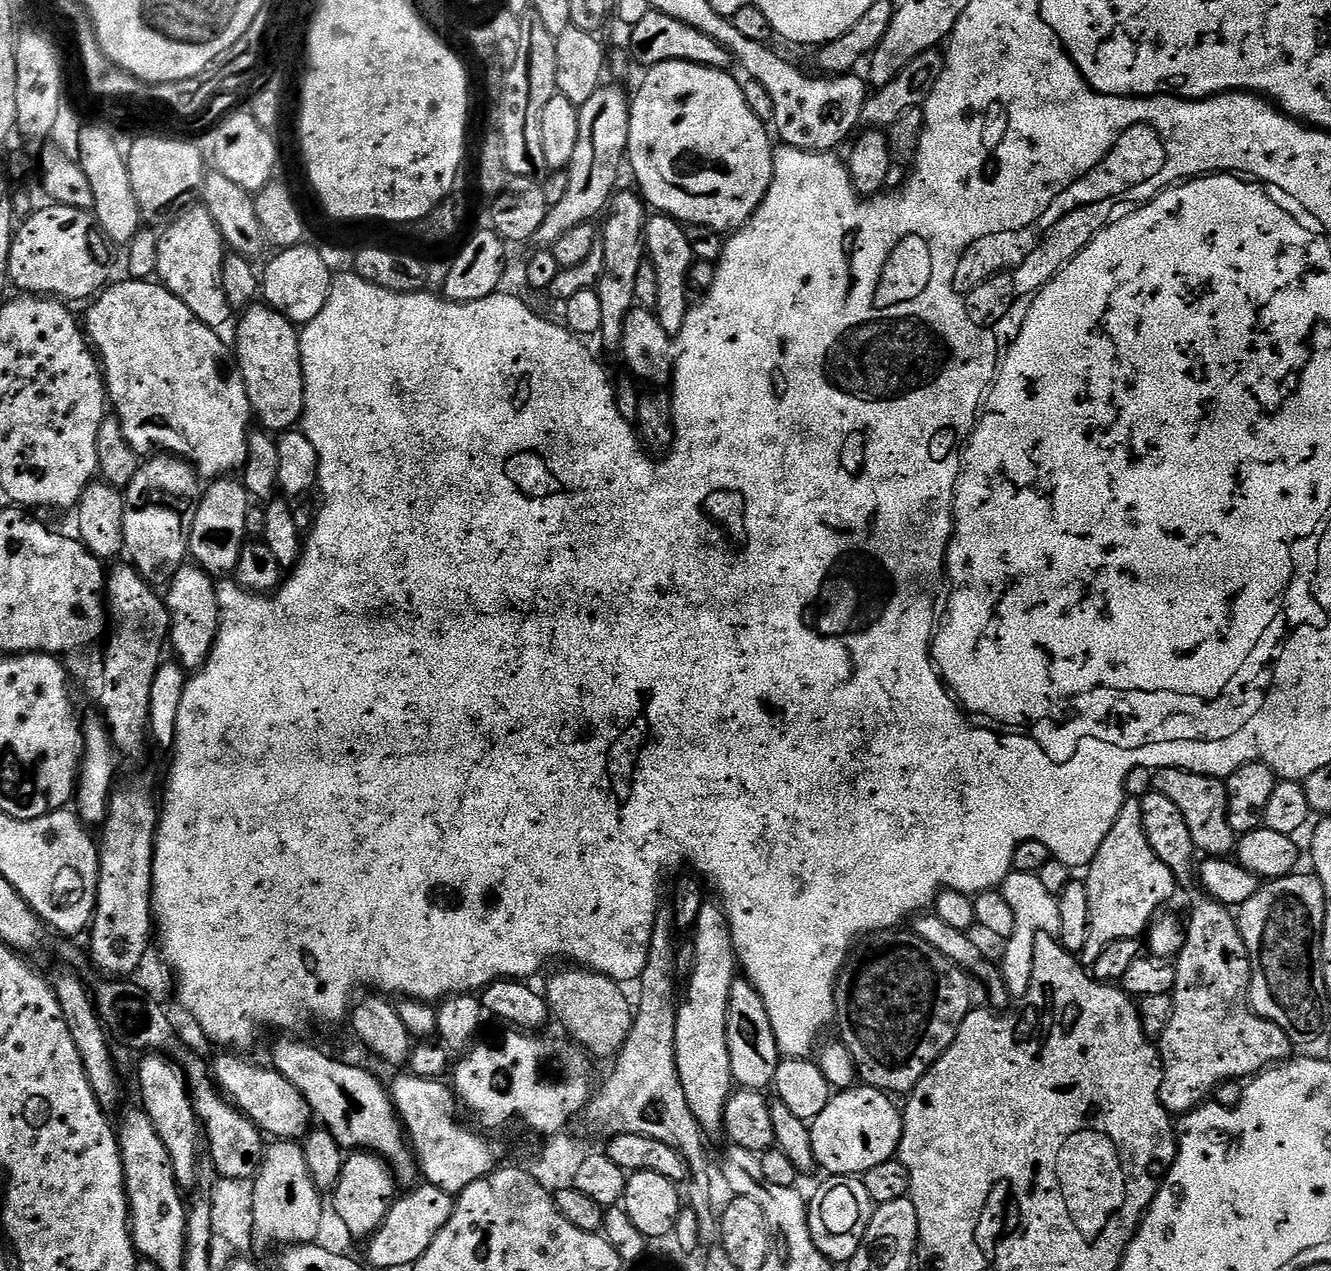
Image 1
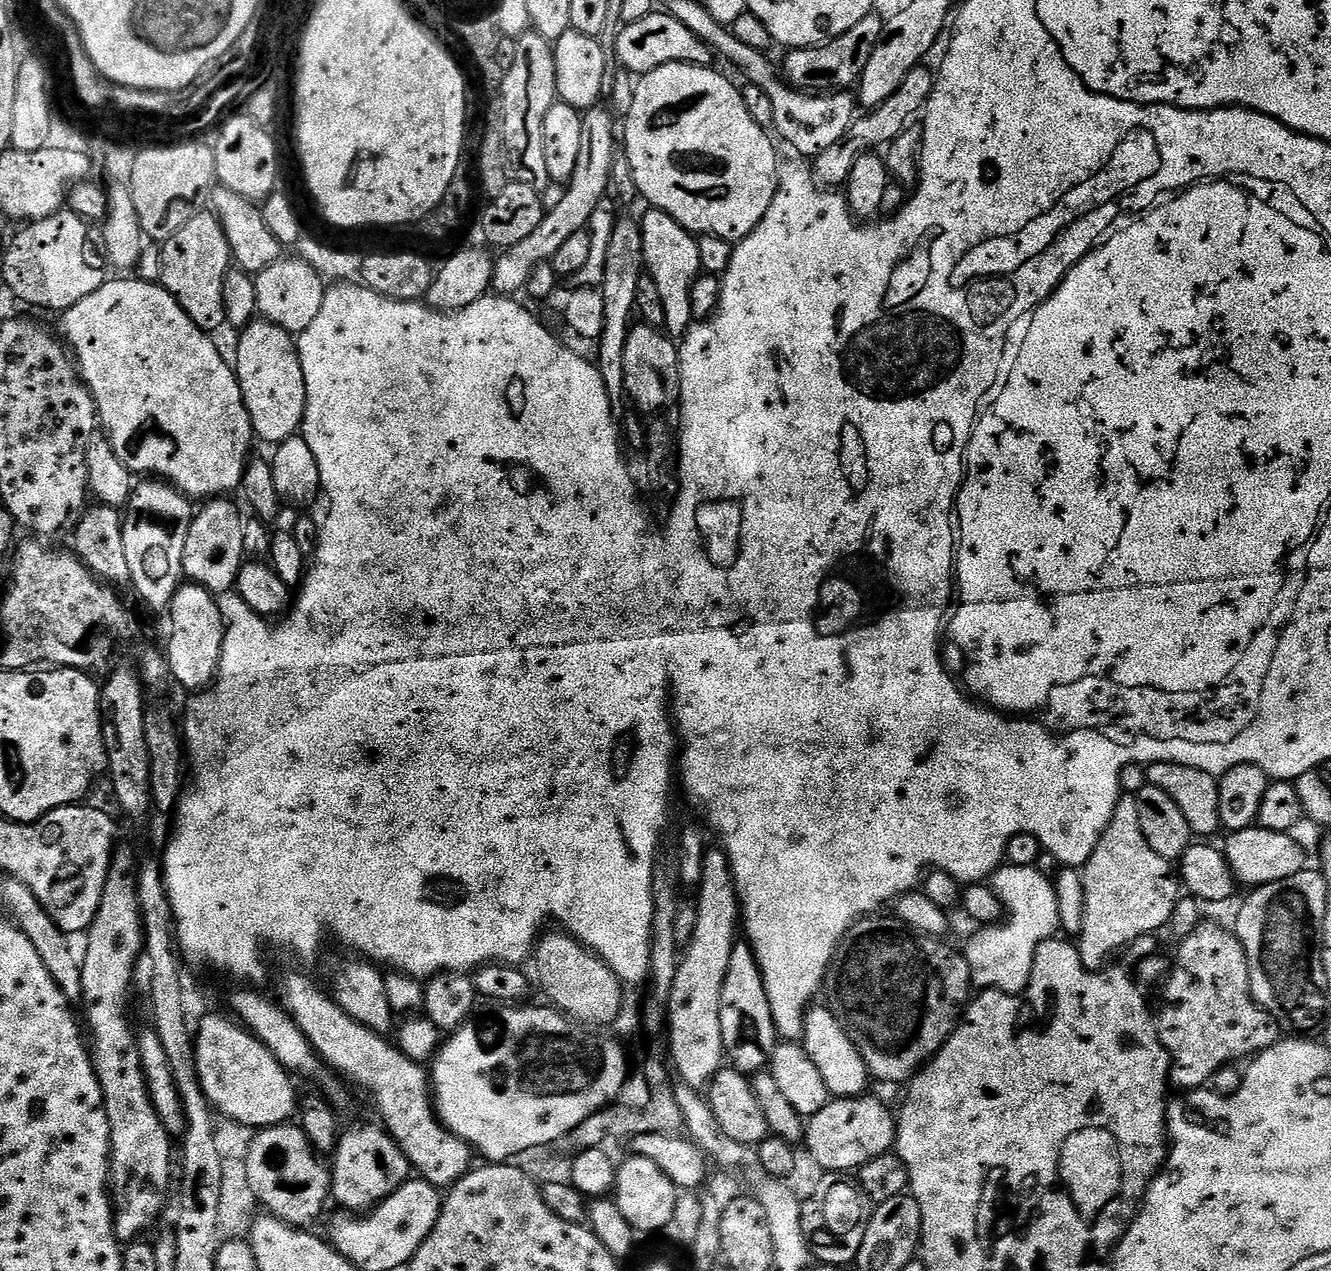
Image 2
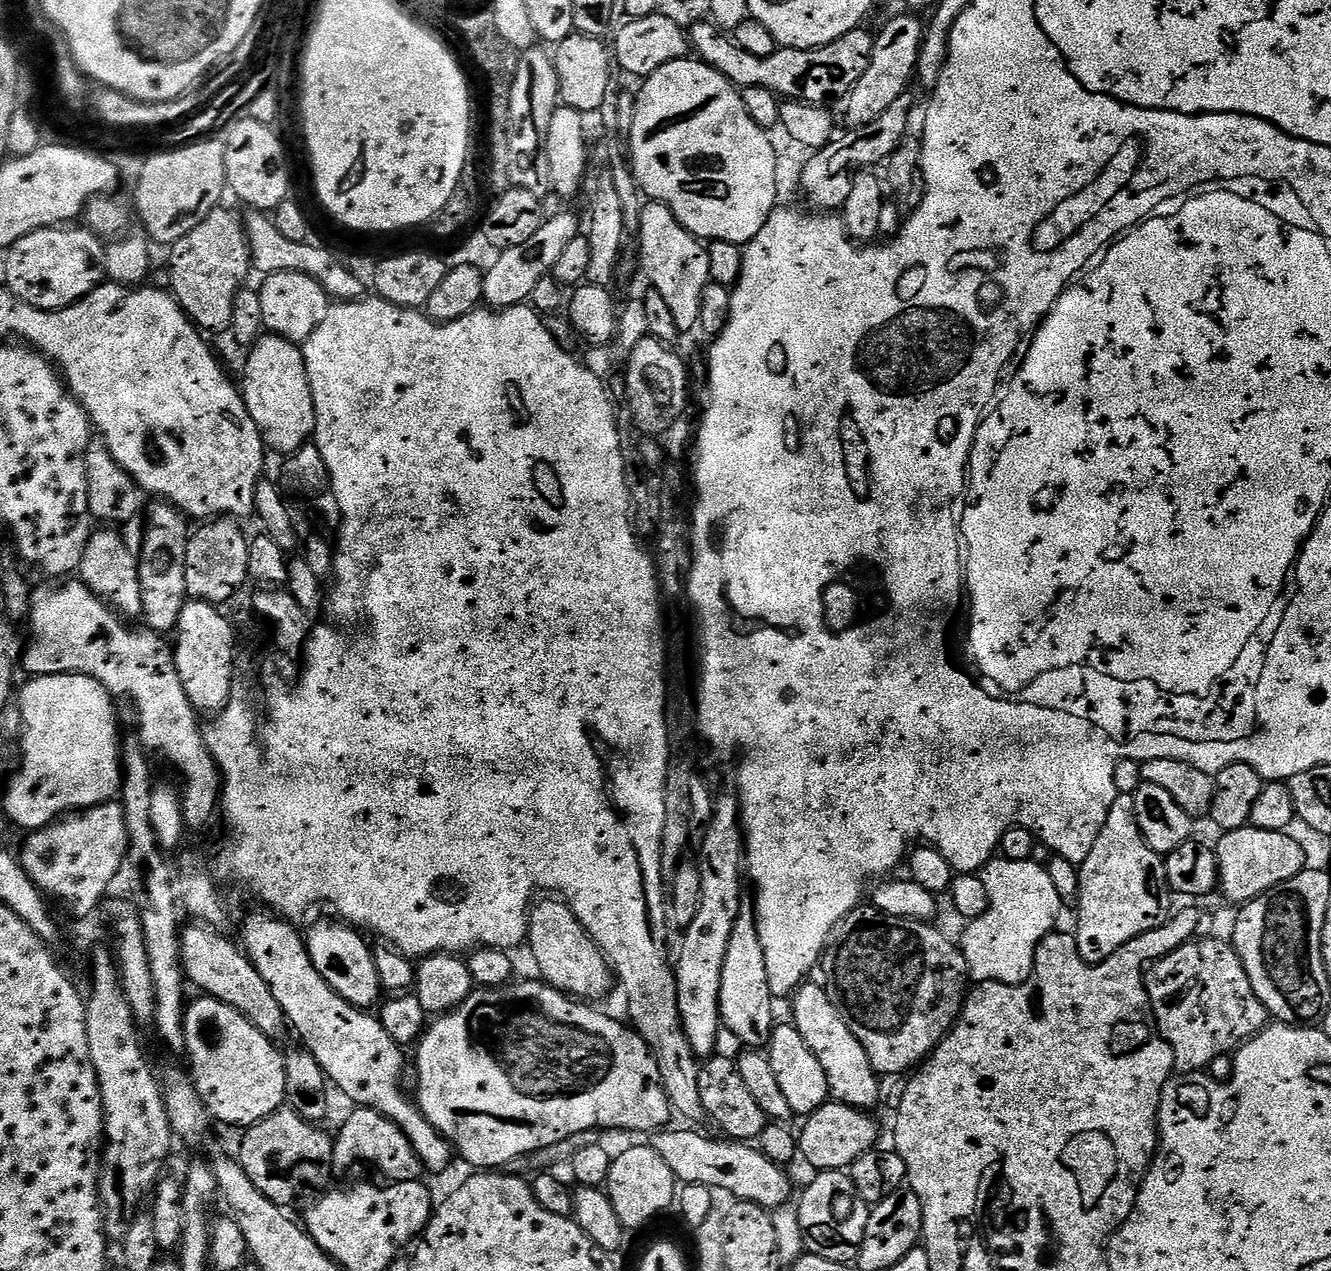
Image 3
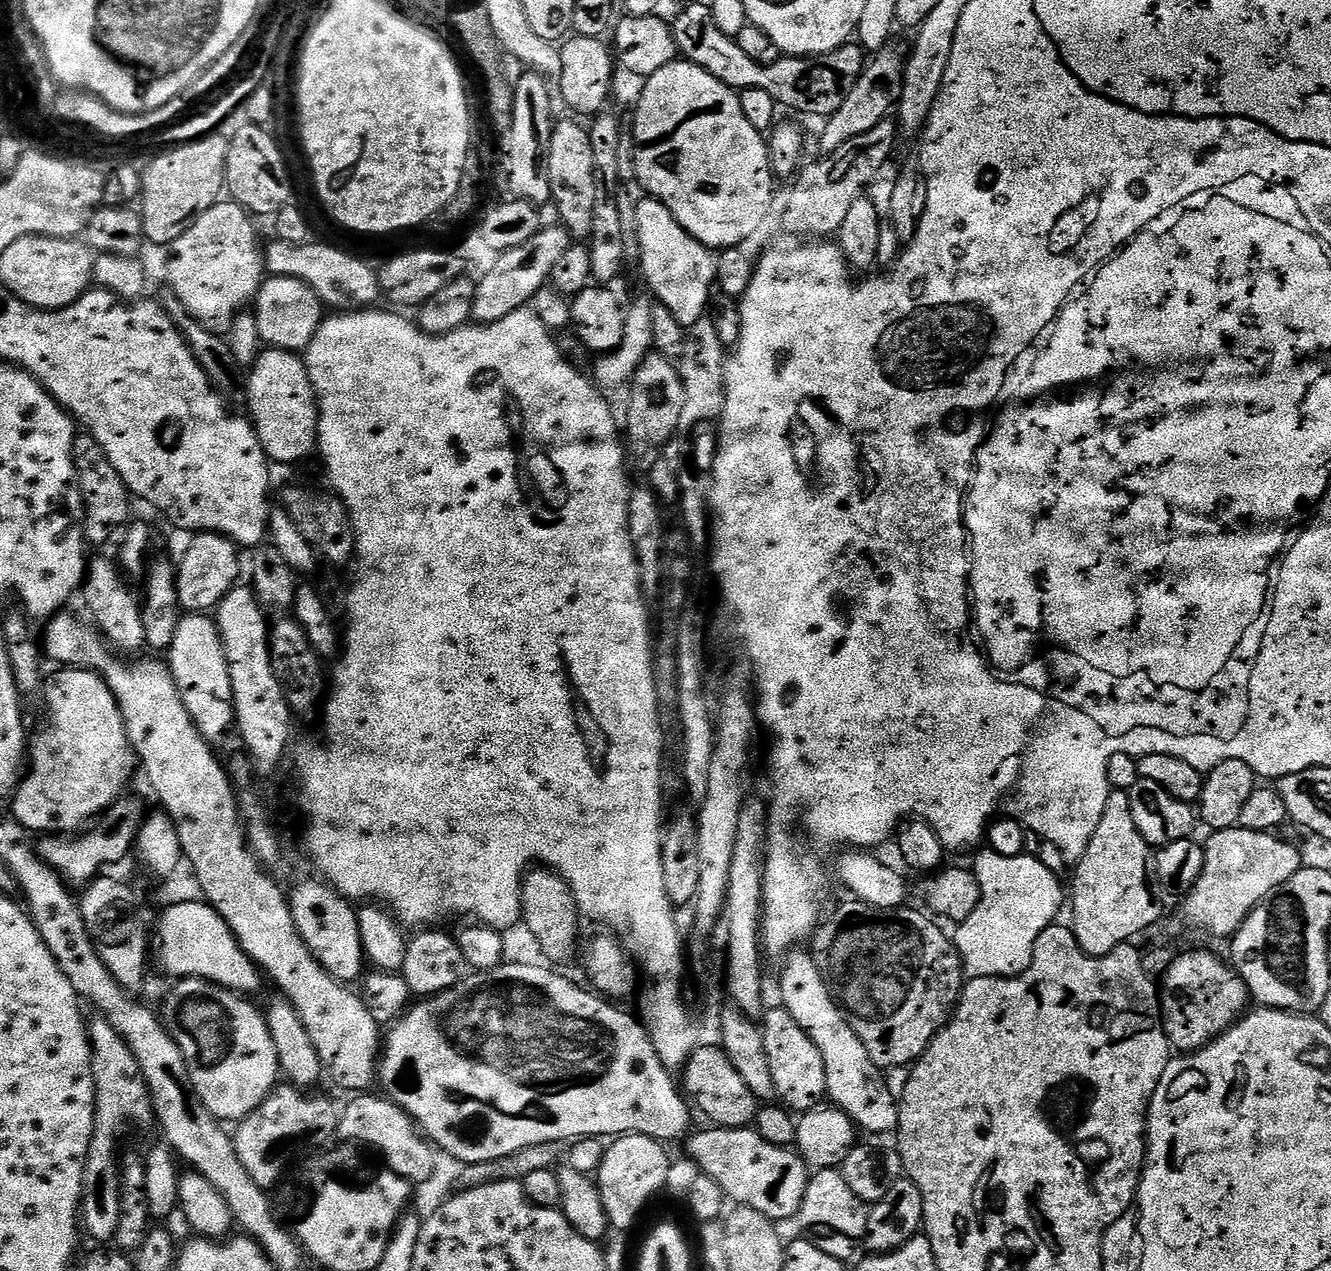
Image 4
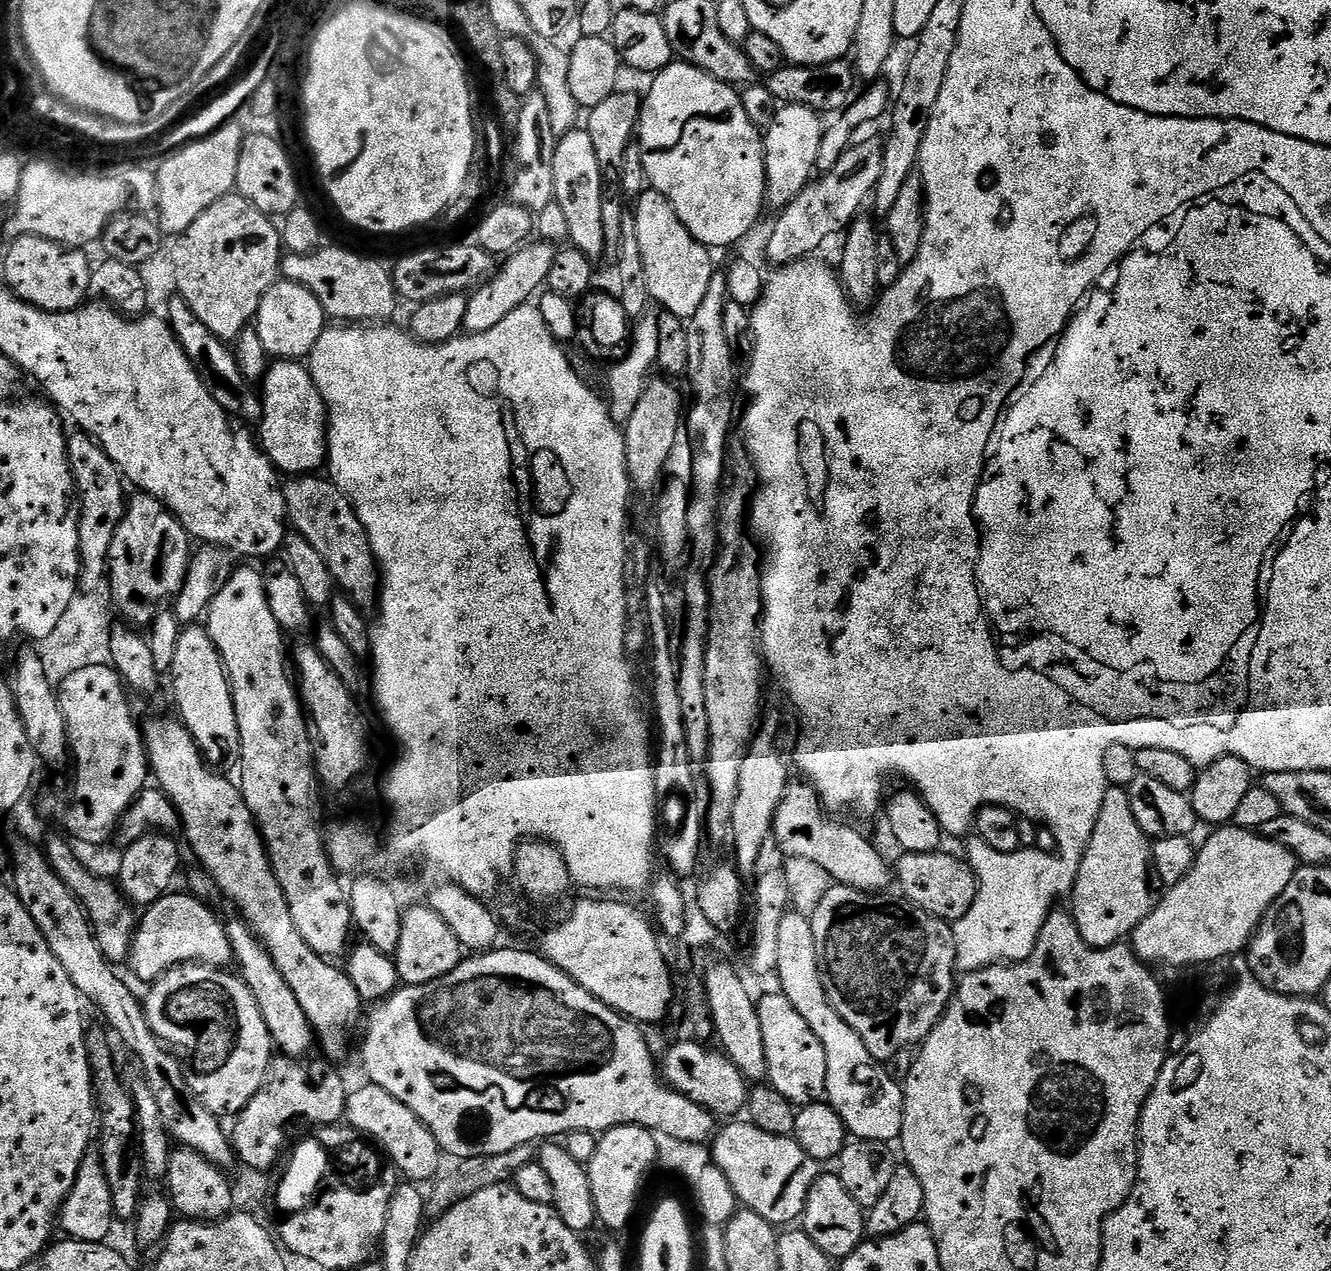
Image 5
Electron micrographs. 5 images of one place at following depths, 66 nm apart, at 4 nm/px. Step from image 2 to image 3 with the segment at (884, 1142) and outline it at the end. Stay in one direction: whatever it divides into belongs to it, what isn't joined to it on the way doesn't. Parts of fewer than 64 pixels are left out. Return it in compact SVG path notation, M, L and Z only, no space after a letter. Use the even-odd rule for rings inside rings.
M829 1102L822 1105L817 1112L803 1121L804 1129L798 1132L798 1152L812 1170L848 1170L862 1154L866 1154L871 1148L877 1147L876 1120L865 1109L851 1108L849 1104Z

